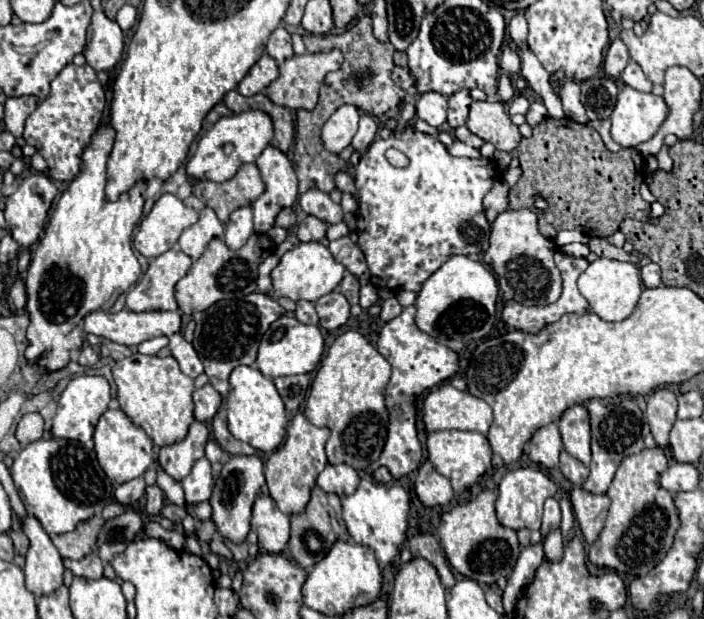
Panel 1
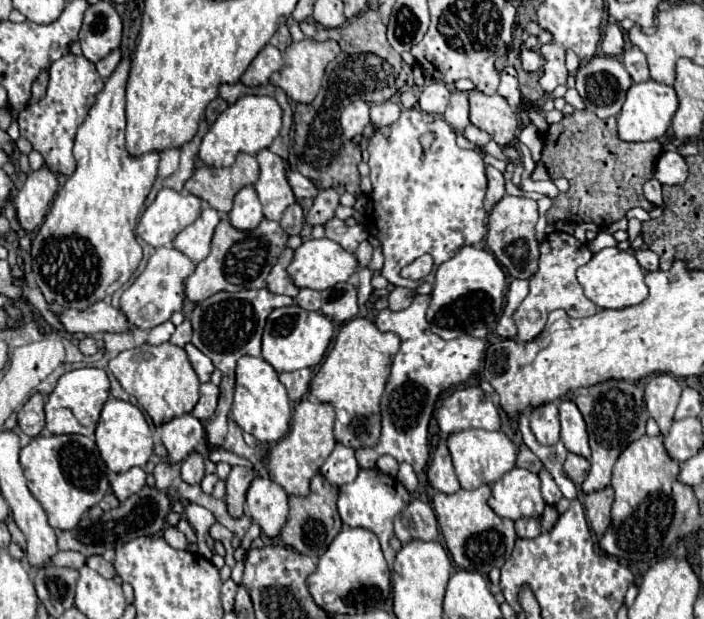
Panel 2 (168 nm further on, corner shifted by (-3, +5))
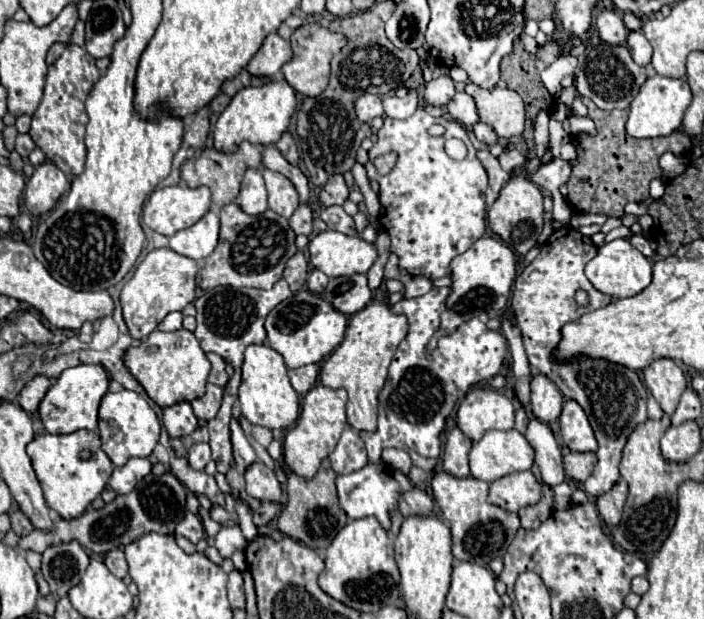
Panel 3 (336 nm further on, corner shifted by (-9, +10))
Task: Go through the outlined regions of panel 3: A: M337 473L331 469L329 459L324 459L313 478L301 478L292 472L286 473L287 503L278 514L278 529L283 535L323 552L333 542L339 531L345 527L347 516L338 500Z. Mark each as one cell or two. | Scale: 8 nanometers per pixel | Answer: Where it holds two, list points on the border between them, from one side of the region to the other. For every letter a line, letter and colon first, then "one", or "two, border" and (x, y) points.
A: one

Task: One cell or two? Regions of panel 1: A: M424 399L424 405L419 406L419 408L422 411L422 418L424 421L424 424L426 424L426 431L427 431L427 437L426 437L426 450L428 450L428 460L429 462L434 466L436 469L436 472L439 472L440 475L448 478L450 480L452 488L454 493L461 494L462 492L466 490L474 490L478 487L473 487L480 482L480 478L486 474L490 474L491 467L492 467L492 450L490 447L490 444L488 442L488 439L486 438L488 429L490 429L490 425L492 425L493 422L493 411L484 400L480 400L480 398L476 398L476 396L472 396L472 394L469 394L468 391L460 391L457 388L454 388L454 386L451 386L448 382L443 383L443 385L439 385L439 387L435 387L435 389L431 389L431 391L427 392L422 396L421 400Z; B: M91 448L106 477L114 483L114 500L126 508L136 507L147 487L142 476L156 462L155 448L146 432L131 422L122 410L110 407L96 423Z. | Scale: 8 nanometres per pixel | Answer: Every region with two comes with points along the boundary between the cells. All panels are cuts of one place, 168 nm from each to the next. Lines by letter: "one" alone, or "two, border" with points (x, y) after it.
A: two, border (427, 433), (429, 431), (455, 428), (479, 431), (485, 435)
B: two, border (141, 477), (134, 477), (114, 486)

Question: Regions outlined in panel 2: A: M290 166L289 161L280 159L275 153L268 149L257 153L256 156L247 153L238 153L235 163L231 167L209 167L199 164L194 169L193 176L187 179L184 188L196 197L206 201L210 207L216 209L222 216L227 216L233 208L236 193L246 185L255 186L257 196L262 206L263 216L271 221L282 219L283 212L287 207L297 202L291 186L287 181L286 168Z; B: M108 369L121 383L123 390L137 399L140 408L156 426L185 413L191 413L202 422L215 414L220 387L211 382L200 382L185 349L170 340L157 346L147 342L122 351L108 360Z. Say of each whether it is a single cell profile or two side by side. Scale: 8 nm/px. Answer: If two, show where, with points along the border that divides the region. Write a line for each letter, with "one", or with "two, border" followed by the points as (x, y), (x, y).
A: two, border (256, 156), (258, 177), (254, 184)
B: two, border (200, 382), (199, 395), (191, 412)

